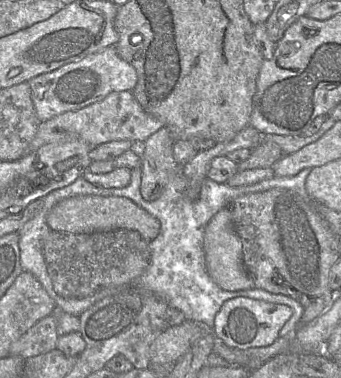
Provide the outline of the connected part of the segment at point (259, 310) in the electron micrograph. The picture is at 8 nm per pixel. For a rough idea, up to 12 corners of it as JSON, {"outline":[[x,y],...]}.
{"outline":[[239,296],[222,304],[213,334],[241,350],[269,346],[287,305]]}

